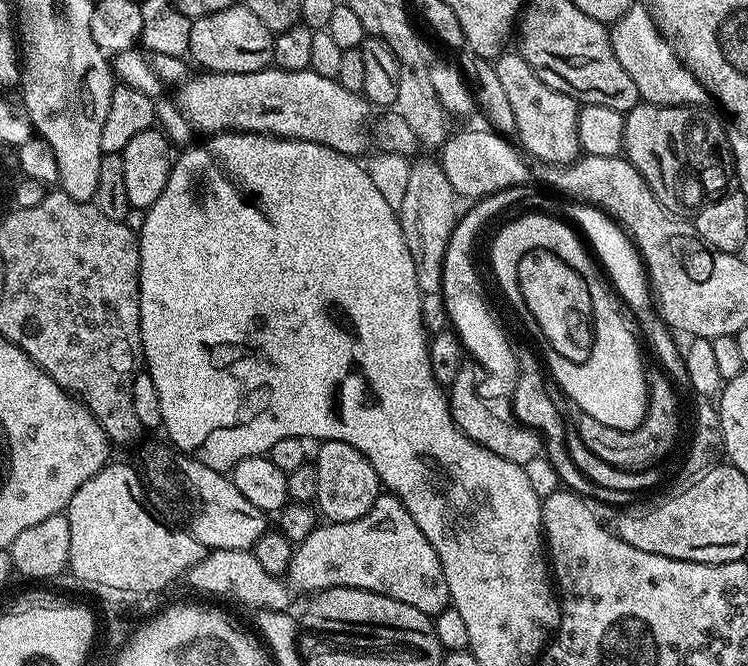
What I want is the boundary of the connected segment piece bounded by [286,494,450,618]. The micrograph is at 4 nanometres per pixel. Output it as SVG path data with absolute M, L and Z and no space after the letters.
M381 494L374 506L354 522L324 522L316 527L301 544L295 545L286 579L294 591L307 594L318 593L323 588L365 588L387 594L390 598L398 598L398 602L406 602L406 606L415 606L428 618L436 617L450 604L446 574L442 574L442 562L438 562L438 554L434 554L434 546L426 542L426 534L418 530L418 522L414 522L410 510L406 510L400 499L391 494Z

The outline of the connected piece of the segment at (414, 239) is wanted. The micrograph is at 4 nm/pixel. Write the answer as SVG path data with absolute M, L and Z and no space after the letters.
M439 159L420 160L408 169L406 194L402 197L402 206L398 210L402 238L406 238L406 246L410 250L410 258L414 258L414 274L418 274L418 294L422 298L422 322L429 333L443 332L449 327L444 295L442 294L442 258L446 258L446 246L450 242L450 234L454 234L454 226L462 215L462 197L450 186L450 178L442 170Z

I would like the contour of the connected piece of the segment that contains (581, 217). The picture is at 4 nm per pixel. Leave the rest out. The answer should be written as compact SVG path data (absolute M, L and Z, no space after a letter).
M576 202L571 207L572 209L569 210L567 219L582 233L583 239L590 245L599 267L603 269L606 276L606 271L608 271L609 277L607 276L607 279L622 304L622 299L624 299L625 305L623 304L623 307L625 309L628 307L630 311L636 312L637 318L644 323L644 332L648 335L648 344L652 347L653 354L660 359L661 366L665 368L661 369L673 381L687 381L688 375L684 365L684 353L676 347L673 333L668 325L660 319L657 309L654 307L654 293L648 282L648 273L644 270L644 261L640 259L640 253L637 252L635 244L632 243L631 236L616 221L610 219L605 212L600 211L598 208L593 208L591 204Z

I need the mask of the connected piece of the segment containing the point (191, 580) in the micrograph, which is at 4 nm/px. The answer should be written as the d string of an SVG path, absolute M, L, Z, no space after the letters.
M212 550L209 551L196 565L189 570L186 583L196 592L209 592L212 596L233 596L240 604L249 604L252 610L285 611L289 607L288 592L284 589L283 579L270 574L258 558L254 558L251 550Z

